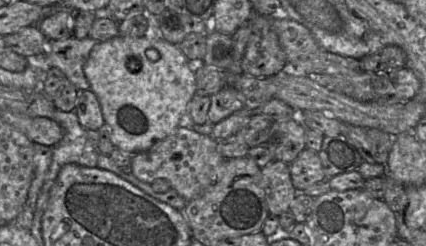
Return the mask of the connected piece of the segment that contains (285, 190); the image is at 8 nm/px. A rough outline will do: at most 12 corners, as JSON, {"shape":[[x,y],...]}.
{"shape":[[274,159],[261,168],[269,213],[288,211],[298,193],[289,164]]}

